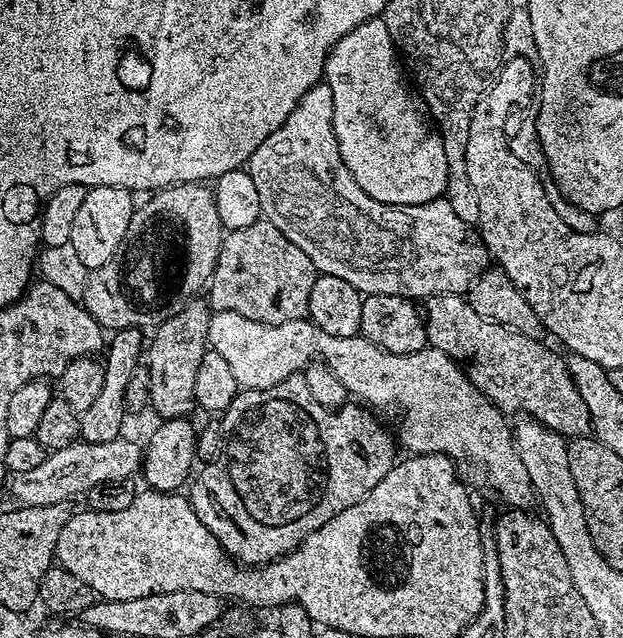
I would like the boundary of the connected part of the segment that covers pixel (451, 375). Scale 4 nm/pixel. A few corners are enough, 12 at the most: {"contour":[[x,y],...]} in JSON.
{"contour":[[211,312],[242,389],[322,362],[355,402],[402,416],[407,454],[471,465],[535,504],[503,410],[444,351],[396,355],[309,319]]}

